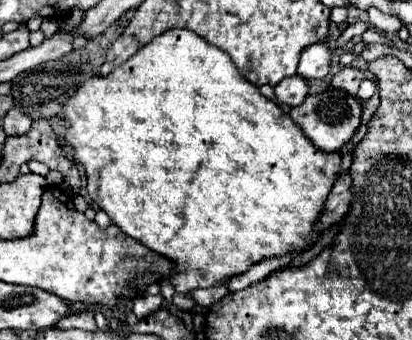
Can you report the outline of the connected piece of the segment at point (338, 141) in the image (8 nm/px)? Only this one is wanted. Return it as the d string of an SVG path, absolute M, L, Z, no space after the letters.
M332 86L316 90L314 94L308 94L308 98L300 106L290 110L290 118L302 128L304 136L312 140L312 144L322 152L340 150L344 142L352 136L356 126L360 126L360 116L362 116L360 98L344 94L344 90L336 90Z

